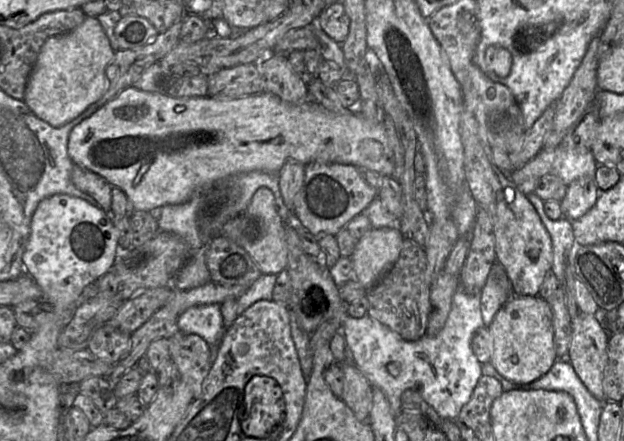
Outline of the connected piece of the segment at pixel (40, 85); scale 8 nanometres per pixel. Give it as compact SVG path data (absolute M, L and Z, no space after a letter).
M96 17L85 20L72 31L49 37L41 46L29 75L22 99L31 112L52 127L61 127L96 103L107 88L106 68L114 51Z

